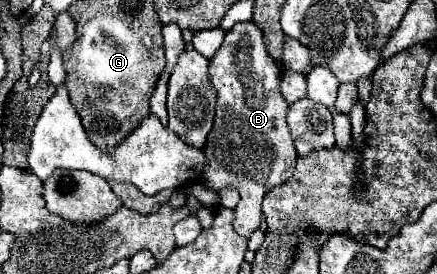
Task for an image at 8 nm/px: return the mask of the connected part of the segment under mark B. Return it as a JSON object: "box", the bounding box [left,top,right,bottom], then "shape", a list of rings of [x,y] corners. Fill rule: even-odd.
{"box":[201,21,297,237],"shape":[[[253,21],[233,25],[209,61],[209,79],[217,89],[217,111],[213,129],[203,147],[207,161],[201,183],[213,191],[225,187],[239,191],[241,199],[235,207],[233,227],[243,237],[259,229],[265,193],[287,183],[297,161],[297,151],[285,121],[289,103],[281,99],[281,73],[285,73],[285,69],[271,59],[263,43],[263,33]]]}

